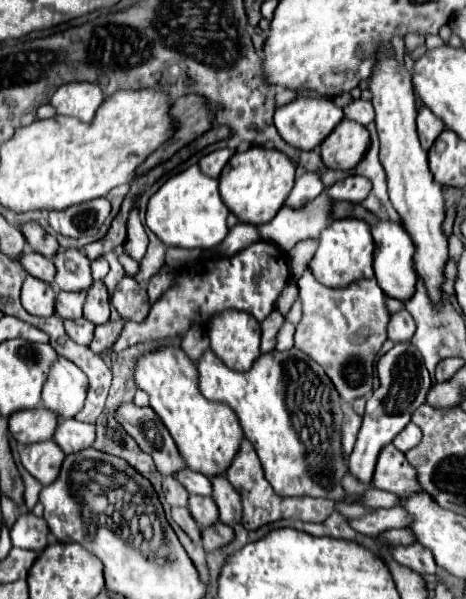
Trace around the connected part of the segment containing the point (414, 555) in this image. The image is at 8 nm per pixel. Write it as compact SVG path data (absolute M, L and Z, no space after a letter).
M418 542L412 546L396 546L394 548L394 560L402 566L408 566L410 570L418 572L418 574L436 574L438 566L434 562L434 556L428 548L420 546Z

